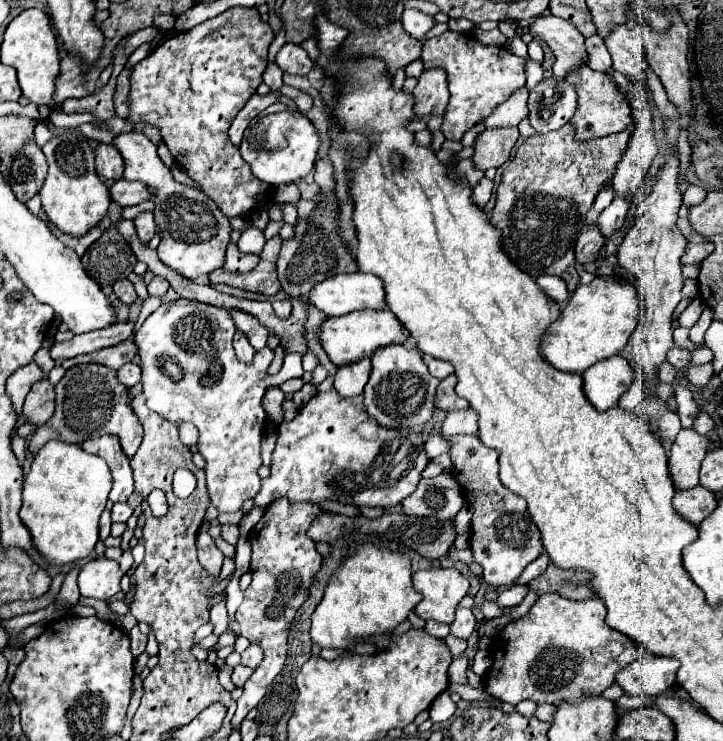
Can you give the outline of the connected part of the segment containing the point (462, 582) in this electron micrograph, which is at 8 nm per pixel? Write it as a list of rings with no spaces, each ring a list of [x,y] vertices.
[[[428,568],[414,572],[414,588],[422,594],[416,614],[424,620],[450,624],[458,610],[458,602],[468,594],[470,582],[456,568]]]

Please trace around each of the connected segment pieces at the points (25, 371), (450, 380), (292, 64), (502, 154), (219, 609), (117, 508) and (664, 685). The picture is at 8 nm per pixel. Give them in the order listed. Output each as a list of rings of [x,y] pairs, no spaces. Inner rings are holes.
[[[30,362],[28,366],[16,370],[16,372],[8,378],[8,382],[6,382],[6,384],[8,384],[8,386],[6,386],[8,396],[12,398],[12,404],[14,404],[14,408],[16,408],[16,414],[18,416],[16,424],[18,427],[26,423],[22,413],[24,398],[26,398],[28,390],[32,388],[32,384],[38,382],[38,380],[42,380],[42,368],[40,368],[36,362]]]
[[[450,374],[448,378],[444,378],[436,390],[436,408],[444,410],[444,412],[452,412],[452,410],[462,410],[468,408],[468,402],[464,398],[460,398],[454,392],[456,386],[456,376]]]
[[[286,42],[276,54],[276,64],[282,72],[298,76],[306,76],[314,68],[314,62],[308,58],[308,54],[300,46],[290,42]]]
[[[492,128],[492,130],[484,130],[476,142],[474,142],[474,164],[480,170],[488,170],[492,166],[502,166],[508,156],[512,146],[518,140],[518,128]]]
[[[226,590],[222,592],[222,596],[224,596],[224,600],[222,602],[218,602],[218,604],[214,604],[212,606],[212,610],[210,610],[210,620],[212,620],[212,624],[214,624],[214,634],[222,634],[224,630],[226,630],[226,626],[228,626],[228,612],[226,612]]]
[[[126,502],[112,506],[112,520],[114,522],[126,522],[130,516],[132,516],[132,508]]]
[[[646,652],[616,674],[616,684],[632,696],[656,696],[666,692],[676,682],[678,668],[680,662],[676,662],[676,658]]]

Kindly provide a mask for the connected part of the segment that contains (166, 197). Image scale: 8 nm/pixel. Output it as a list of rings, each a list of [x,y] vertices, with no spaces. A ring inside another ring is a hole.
[[[140,132],[118,134],[112,140],[112,144],[120,150],[120,156],[124,158],[124,180],[138,180],[144,182],[146,186],[156,188],[154,216],[158,232],[162,236],[158,246],[160,260],[190,280],[196,280],[200,276],[210,274],[216,268],[222,268],[232,226],[228,218],[220,212],[216,202],[210,196],[206,196],[202,190],[178,184],[170,168],[164,166],[162,160],[158,158],[156,146],[150,142],[148,136]]]

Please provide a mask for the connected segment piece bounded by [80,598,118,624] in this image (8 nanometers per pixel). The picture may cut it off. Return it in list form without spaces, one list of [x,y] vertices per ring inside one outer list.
[[[80,598],[80,604],[93,607],[96,610],[96,616],[98,616],[98,618],[115,624],[118,616],[108,608],[107,602],[94,598]]]

